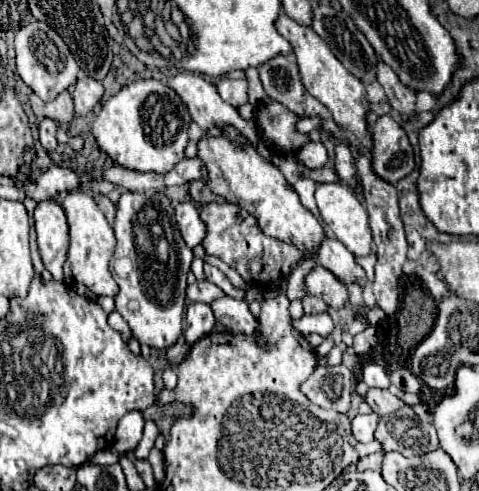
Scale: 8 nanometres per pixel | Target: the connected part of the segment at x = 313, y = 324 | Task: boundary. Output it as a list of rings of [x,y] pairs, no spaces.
[[[321,312],[321,314],[305,314],[301,320],[293,320],[293,326],[303,334],[303,336],[309,336],[309,334],[319,334],[323,338],[329,338],[335,330],[335,324],[331,320],[331,316],[327,312]]]

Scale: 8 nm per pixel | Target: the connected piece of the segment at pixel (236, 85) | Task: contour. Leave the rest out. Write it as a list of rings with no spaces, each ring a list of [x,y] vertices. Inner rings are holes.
[[[227,76],[215,78],[215,88],[219,92],[219,96],[231,104],[231,106],[241,106],[247,102],[247,80],[231,80]]]

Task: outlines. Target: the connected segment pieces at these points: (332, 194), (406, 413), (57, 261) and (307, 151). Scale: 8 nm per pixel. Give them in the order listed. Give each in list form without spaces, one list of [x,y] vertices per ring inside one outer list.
[[[341,182],[335,184],[317,184],[315,190],[315,200],[321,212],[321,218],[327,222],[327,226],[333,230],[335,238],[357,258],[359,256],[367,256],[371,252],[371,228],[369,228],[369,220],[365,214],[363,204],[355,198],[355,194]]]
[[[403,406],[395,414],[381,416],[375,438],[381,442],[385,452],[395,450],[407,458],[439,448],[435,426],[419,420],[411,406]]]
[[[45,200],[35,208],[35,230],[37,230],[37,246],[43,266],[53,274],[55,280],[63,280],[63,264],[67,260],[67,218],[63,208]]]
[[[307,142],[299,152],[297,158],[307,166],[307,168],[319,168],[329,162],[329,154],[323,146],[323,142]]]

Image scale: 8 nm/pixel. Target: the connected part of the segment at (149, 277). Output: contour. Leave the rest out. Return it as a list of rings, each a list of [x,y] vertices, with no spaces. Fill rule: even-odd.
[[[163,192],[123,194],[117,204],[113,230],[117,248],[111,258],[109,270],[119,286],[119,292],[115,296],[117,312],[127,320],[133,336],[139,342],[151,348],[173,346],[183,330],[181,324],[185,308],[185,286],[193,252],[185,246],[179,234],[169,198]],[[161,288],[169,292],[167,300],[163,300],[159,292]]]

